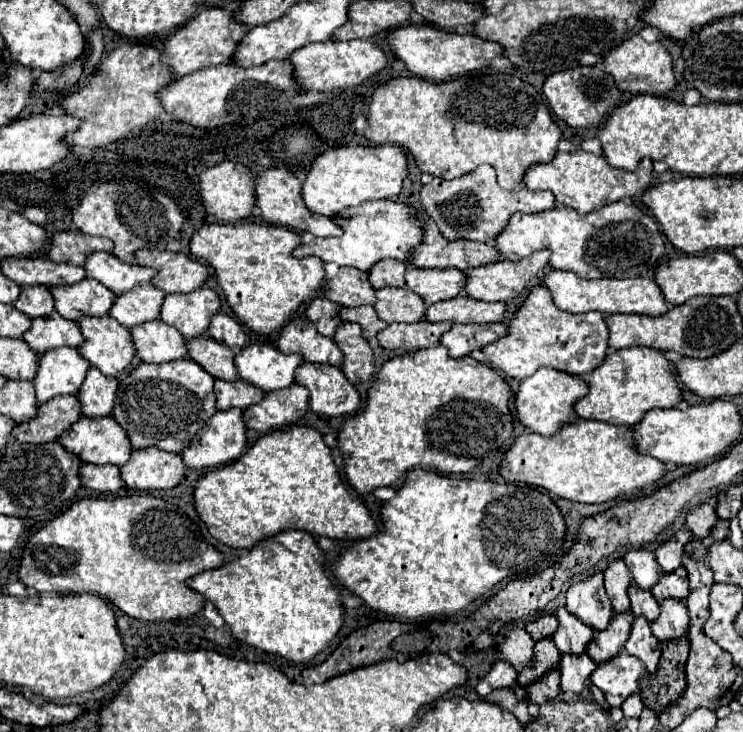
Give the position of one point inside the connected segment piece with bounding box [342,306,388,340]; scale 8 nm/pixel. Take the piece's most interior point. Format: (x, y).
(365, 316)

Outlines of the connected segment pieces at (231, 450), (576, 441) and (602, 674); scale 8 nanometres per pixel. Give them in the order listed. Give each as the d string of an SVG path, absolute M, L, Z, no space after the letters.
M232 408L226 412L216 412L206 428L202 428L202 432L198 432L198 436L194 436L194 440L190 442L190 448L186 448L186 452L182 452L182 460L188 468L200 470L200 468L220 468L226 466L234 460L238 460L244 450L246 450L246 422L242 416L240 408Z
M574 418L554 436L532 432L518 436L500 464L500 474L510 482L540 486L556 496L586 504L632 496L636 490L654 486L666 472L664 462L638 452L634 428L584 418Z
M624 650L618 654L618 658L600 664L592 672L590 680L594 686L598 686L604 692L610 708L616 708L622 706L622 702L630 694L638 692L638 680L644 674L646 674L644 664Z

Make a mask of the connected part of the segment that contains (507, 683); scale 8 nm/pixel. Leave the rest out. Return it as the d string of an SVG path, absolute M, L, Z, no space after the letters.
M500 660L500 662L496 662L496 664L490 668L488 676L485 676L480 681L488 682L493 690L512 688L512 686L518 684L518 672L516 672L510 664L506 664L506 662Z

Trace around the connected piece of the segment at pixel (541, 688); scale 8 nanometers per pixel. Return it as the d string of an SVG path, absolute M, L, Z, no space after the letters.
M554 670L542 676L542 680L536 680L534 684L530 684L530 688L526 688L526 694L528 700L534 704L556 702L556 698L560 696L560 672Z

